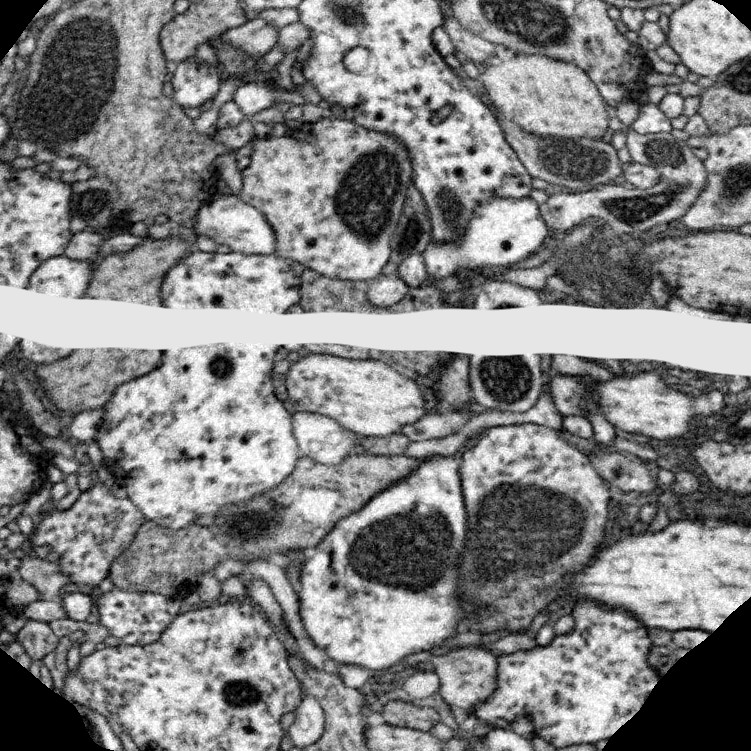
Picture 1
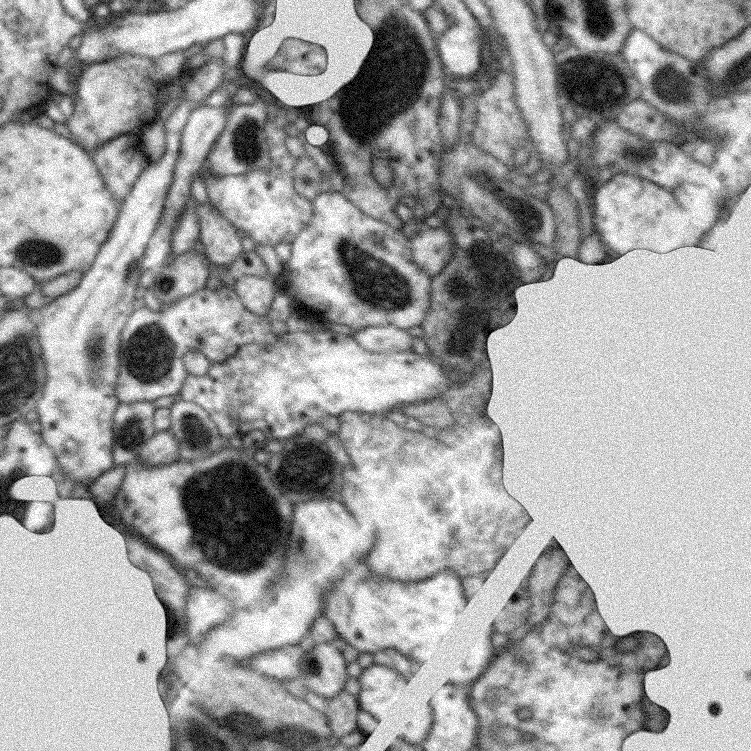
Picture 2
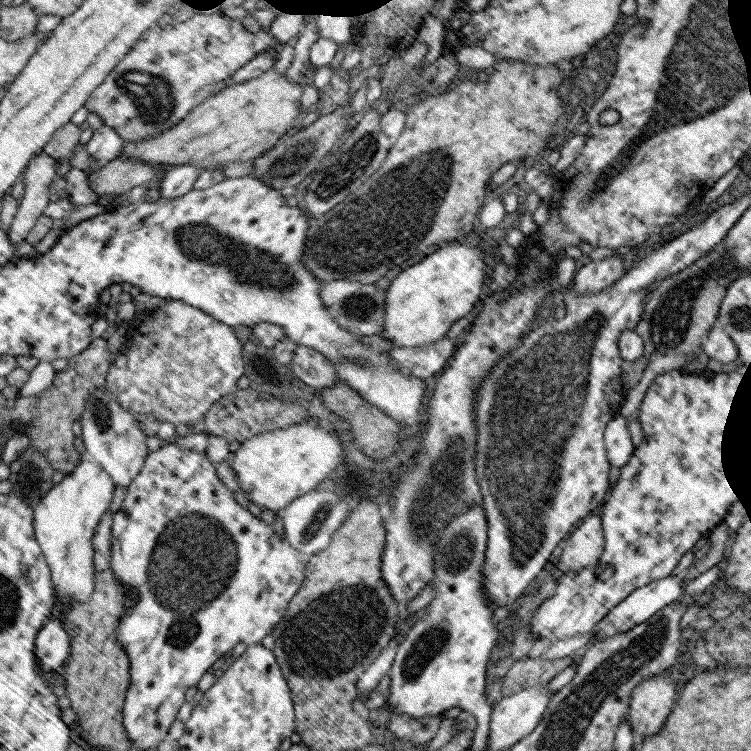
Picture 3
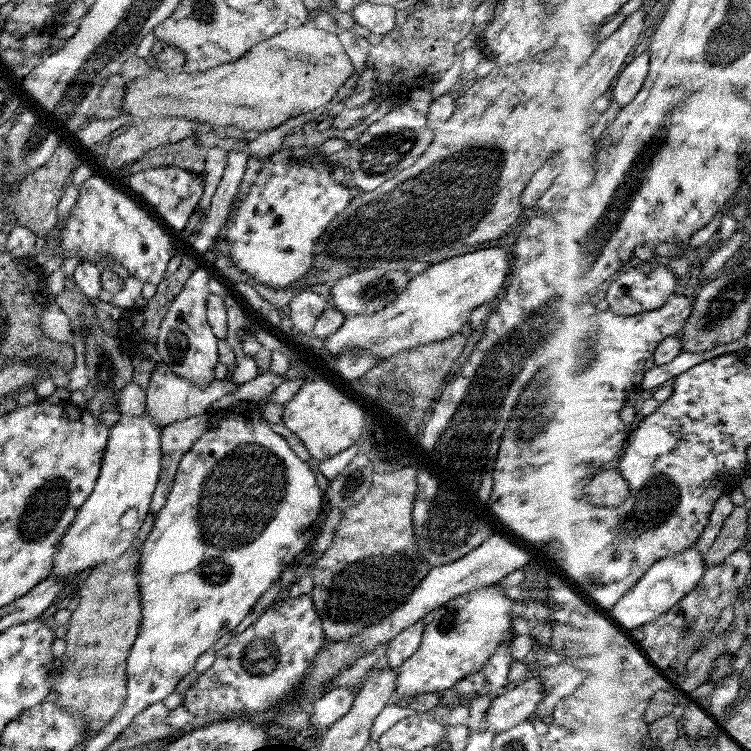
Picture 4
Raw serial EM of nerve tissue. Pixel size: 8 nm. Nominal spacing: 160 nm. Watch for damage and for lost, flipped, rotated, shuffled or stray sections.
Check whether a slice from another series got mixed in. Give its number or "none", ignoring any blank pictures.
2

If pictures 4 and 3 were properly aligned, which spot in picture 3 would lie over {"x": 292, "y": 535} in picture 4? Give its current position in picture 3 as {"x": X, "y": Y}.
{"x": 236, "y": 601}

